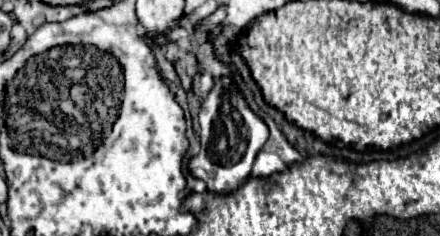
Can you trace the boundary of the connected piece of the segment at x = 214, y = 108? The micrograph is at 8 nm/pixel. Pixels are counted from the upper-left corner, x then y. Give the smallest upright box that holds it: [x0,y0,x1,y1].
[188,78,268,196]

